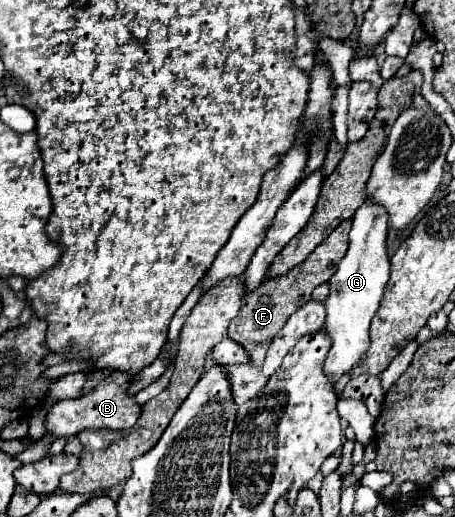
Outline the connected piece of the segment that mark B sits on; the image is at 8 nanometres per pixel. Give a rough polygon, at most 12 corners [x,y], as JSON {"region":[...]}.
{"region":[[112,372],[90,394],[56,402],[50,442],[82,430],[132,428],[140,406],[130,376]]}

